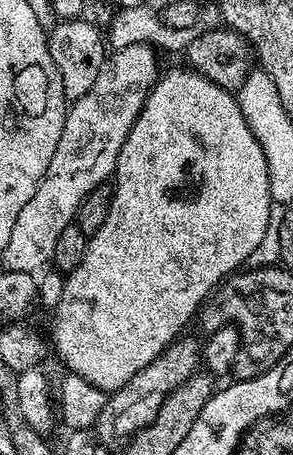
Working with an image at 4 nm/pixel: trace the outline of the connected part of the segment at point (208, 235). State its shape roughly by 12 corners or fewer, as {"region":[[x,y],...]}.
{"region":[[161,71],[51,347],[107,394],[274,209],[237,97]]}

